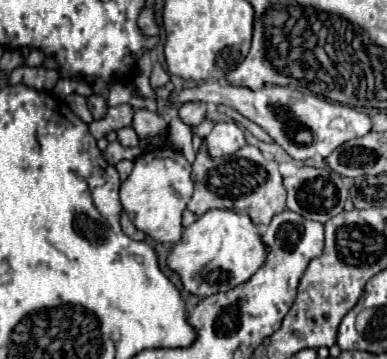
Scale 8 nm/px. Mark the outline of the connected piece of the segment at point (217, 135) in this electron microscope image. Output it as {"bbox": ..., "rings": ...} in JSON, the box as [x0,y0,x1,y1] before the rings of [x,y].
{"bbox":[204,122,246,156],"rings":[[[218,122],[214,130],[204,138],[208,144],[210,156],[228,156],[246,146],[246,138],[242,128],[236,122]]]}

